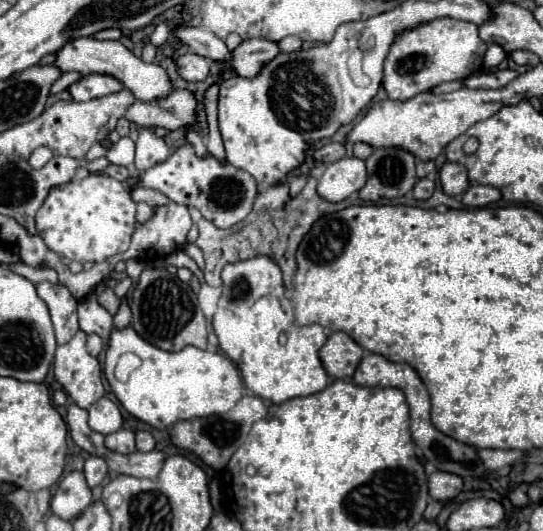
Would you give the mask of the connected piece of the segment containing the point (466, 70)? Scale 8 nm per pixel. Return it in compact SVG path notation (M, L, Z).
M439 17L427 23L421 23L413 29L401 31L385 59L385 77L383 87L393 101L407 101L423 91L431 91L433 87L467 79L483 69L483 57L487 51L487 43L479 39L477 25L467 21L457 21L451 17Z

